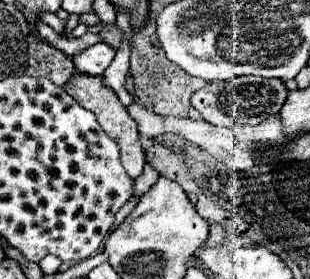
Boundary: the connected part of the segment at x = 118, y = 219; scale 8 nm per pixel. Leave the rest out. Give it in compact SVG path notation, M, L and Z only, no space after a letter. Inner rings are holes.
M133 195L127 203L125 203L115 216L114 223L111 230L114 231L117 227L124 221L124 219L129 215L130 211L136 206L136 203L140 201L140 197Z

